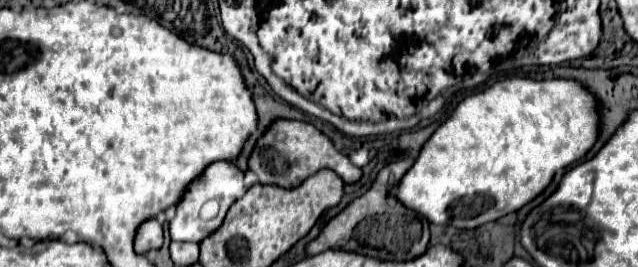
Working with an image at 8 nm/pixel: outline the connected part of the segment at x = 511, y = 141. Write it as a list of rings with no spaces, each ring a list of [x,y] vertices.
[[[514,77],[514,79],[504,79],[494,83],[492,87],[466,97],[452,113],[452,117],[440,125],[436,129],[436,133],[426,141],[426,145],[422,147],[414,167],[404,175],[404,179],[400,181],[398,189],[394,189],[394,195],[408,207],[414,209],[418,213],[422,213],[424,217],[428,217],[430,223],[438,223],[438,225],[454,225],[460,229],[472,229],[472,227],[480,227],[488,221],[496,221],[508,213],[514,213],[518,209],[522,209],[526,203],[530,203],[532,199],[536,199],[554,179],[554,175],[562,169],[566,169],[568,165],[572,165],[574,161],[580,161],[596,143],[598,139],[598,131],[600,131],[600,101],[598,97],[588,91],[588,87],[584,87],[580,81],[574,79],[528,79],[528,77]]]

